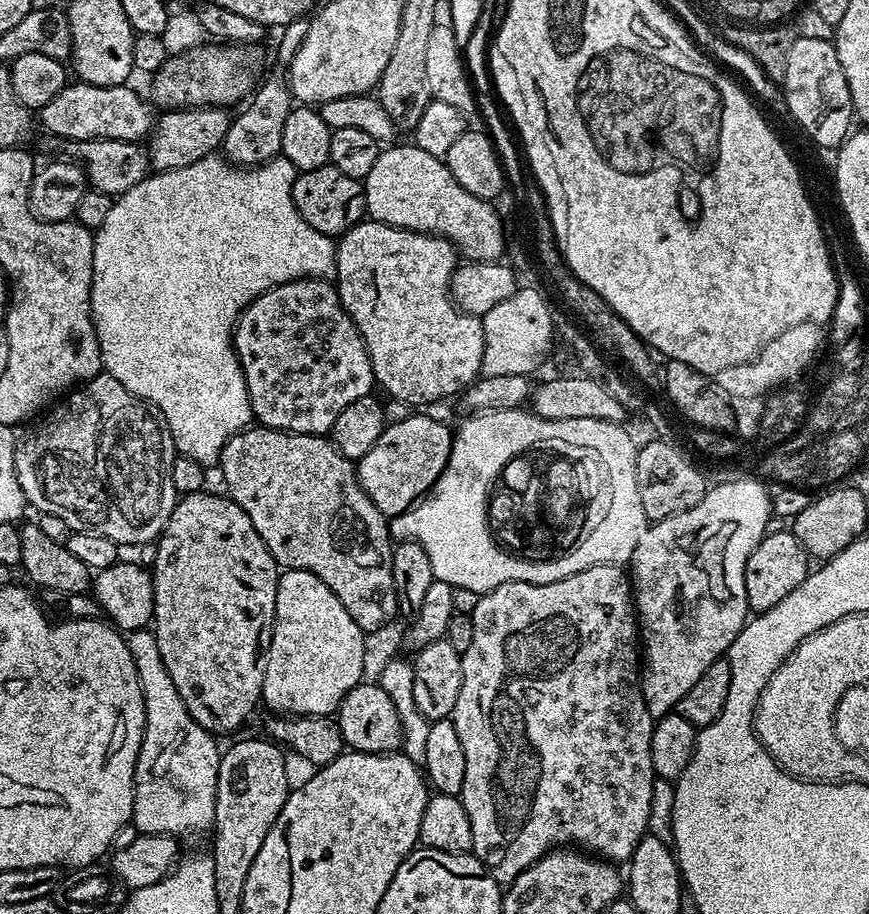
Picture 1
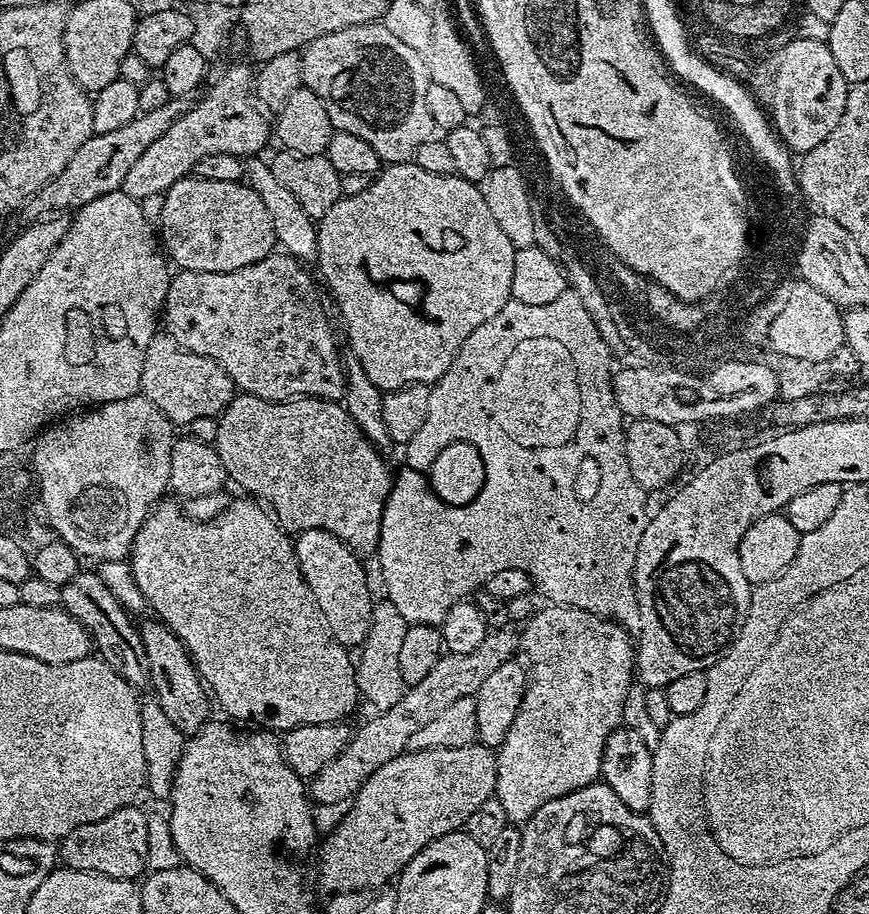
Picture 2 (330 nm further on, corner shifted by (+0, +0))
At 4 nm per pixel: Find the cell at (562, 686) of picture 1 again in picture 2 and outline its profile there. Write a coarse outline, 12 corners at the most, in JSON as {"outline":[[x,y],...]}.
{"outline":[[541,607],[496,752],[523,825],[601,779],[637,675],[629,629]]}

